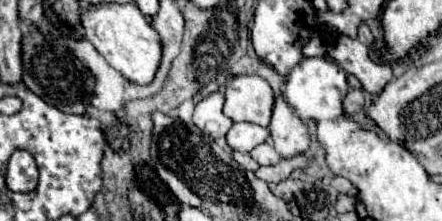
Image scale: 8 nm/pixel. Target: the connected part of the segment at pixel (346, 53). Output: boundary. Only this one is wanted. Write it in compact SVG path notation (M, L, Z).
M361 22L357 28L357 38L345 34L335 34L333 42L327 48L327 54L349 74L357 76L367 92L381 92L381 88L391 78L391 66L371 60L371 46L375 36L371 34L367 22Z

